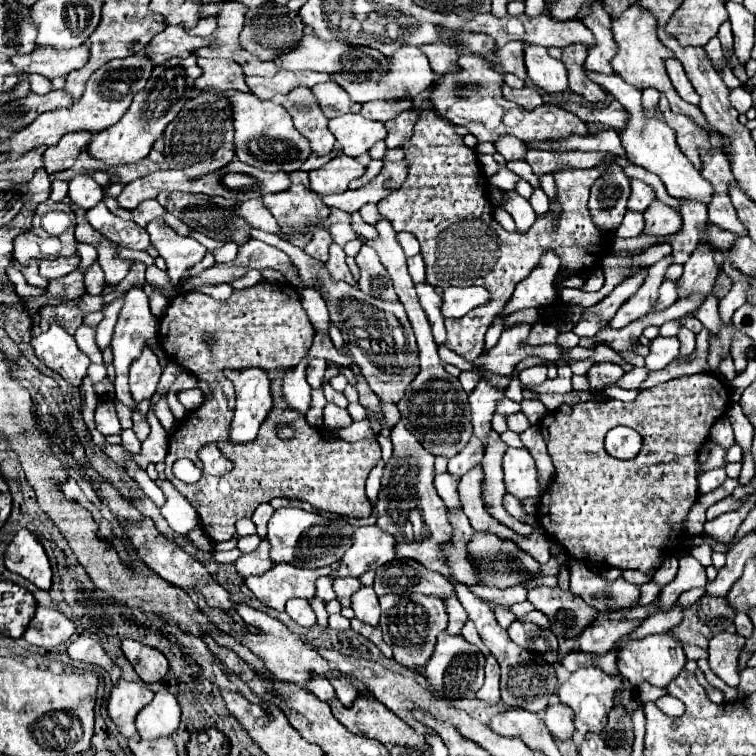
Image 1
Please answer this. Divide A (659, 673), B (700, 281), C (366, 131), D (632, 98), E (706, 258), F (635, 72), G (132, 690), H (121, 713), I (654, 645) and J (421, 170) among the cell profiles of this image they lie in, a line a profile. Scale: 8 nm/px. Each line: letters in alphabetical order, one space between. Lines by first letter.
A I
B E
C
D
F
G H
J

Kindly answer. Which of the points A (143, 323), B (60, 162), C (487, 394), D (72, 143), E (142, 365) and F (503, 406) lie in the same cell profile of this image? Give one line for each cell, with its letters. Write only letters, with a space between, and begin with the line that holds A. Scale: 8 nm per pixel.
A
B D
C
E
F

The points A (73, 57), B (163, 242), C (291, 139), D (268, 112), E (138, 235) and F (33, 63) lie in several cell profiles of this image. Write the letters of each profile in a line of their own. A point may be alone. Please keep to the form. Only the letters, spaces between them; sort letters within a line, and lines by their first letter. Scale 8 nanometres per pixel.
A F
B
C D
E

